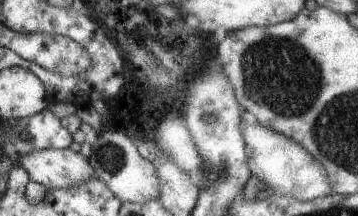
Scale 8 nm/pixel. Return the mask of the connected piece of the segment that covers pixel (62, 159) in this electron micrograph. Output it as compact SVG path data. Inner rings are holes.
M69 148L32 149L26 155L22 153L17 165L28 173L29 180L44 185L48 190L60 189L60 187L74 187L74 185L84 183L84 181L88 181L90 177L94 176L93 167L90 167L89 159L85 159L80 153L75 153Z

